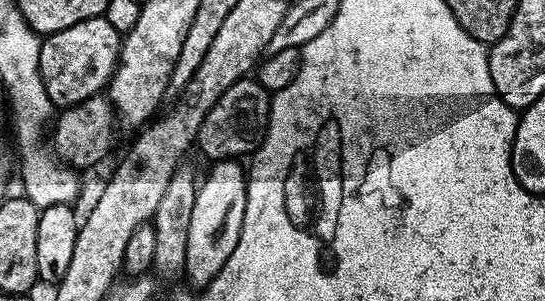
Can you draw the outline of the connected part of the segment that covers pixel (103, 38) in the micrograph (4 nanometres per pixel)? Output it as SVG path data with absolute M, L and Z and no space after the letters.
M92 16L67 30L48 33L41 41L39 70L47 98L51 98L54 109L73 108L79 102L106 91L108 82L117 69L121 53L122 33L111 26L104 16Z

